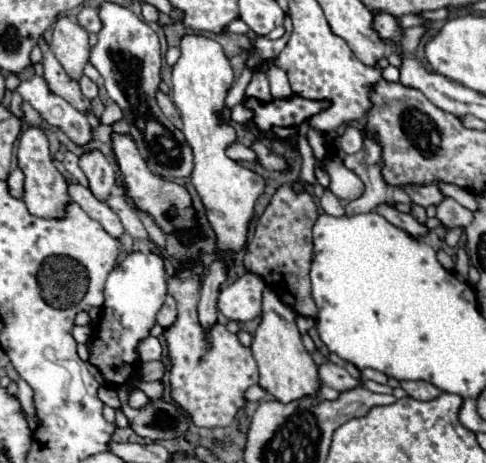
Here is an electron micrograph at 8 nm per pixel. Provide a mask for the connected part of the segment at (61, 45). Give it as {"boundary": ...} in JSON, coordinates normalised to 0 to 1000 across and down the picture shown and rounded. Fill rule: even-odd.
{"boundary":[[[123,35],[111,52],[103,104],[119,125],[119,134],[132,143],[136,160],[160,173],[185,121],[181,69],[165,60],[165,52],[152,39]]]}

